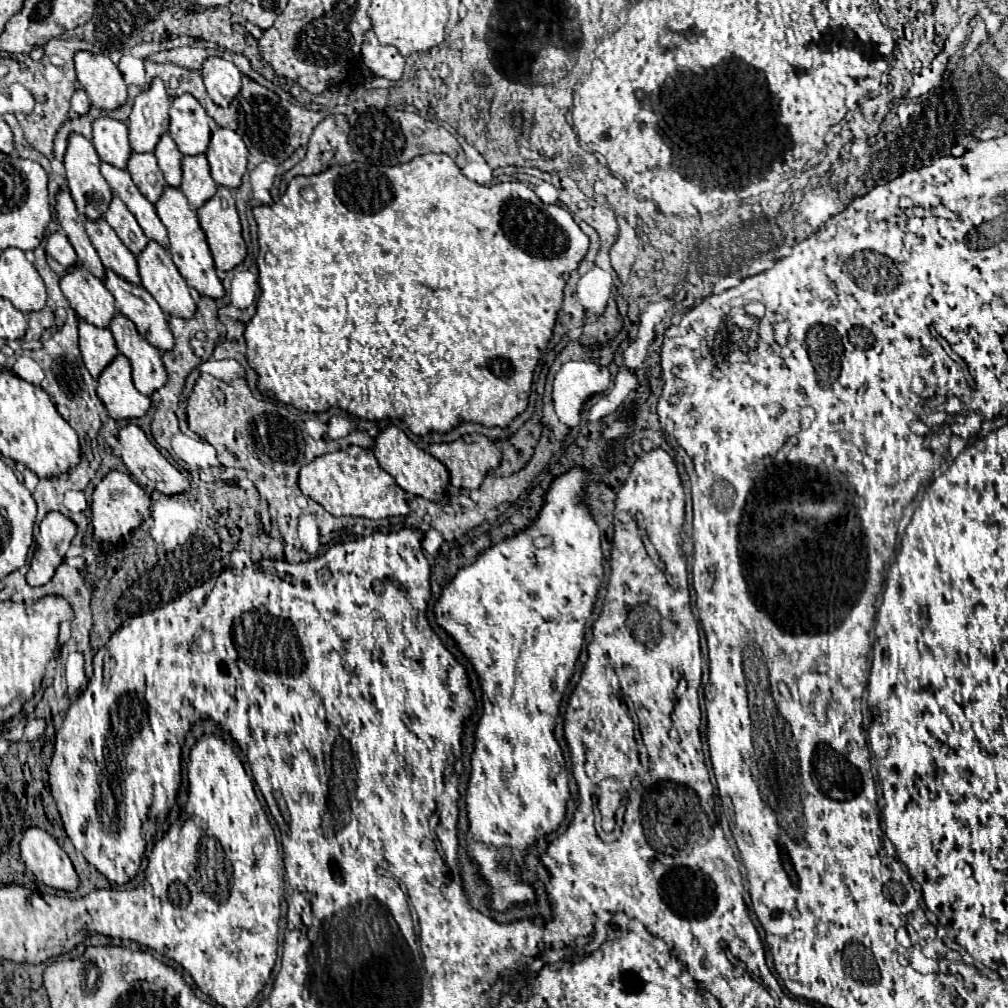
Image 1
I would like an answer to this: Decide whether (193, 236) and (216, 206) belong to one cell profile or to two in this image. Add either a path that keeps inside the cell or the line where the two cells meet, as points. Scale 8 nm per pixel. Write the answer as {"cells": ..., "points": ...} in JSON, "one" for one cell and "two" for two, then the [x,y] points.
{"cells":"two","points":[[196,211],[198,222],[206,235],[215,267],[219,273]]}

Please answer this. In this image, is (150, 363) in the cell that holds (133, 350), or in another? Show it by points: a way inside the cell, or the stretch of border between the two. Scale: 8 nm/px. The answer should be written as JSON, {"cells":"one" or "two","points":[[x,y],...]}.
{"cells":"one","points":[[138,362]]}

